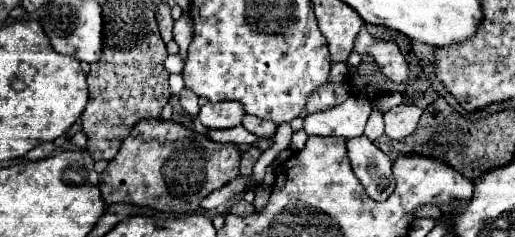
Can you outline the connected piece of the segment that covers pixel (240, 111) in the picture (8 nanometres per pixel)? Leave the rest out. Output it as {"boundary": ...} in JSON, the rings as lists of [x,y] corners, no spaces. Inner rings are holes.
{"boundary":[[[208,102],[200,108],[200,122],[206,128],[232,128],[238,126],[244,118],[244,106],[240,102]]]}

